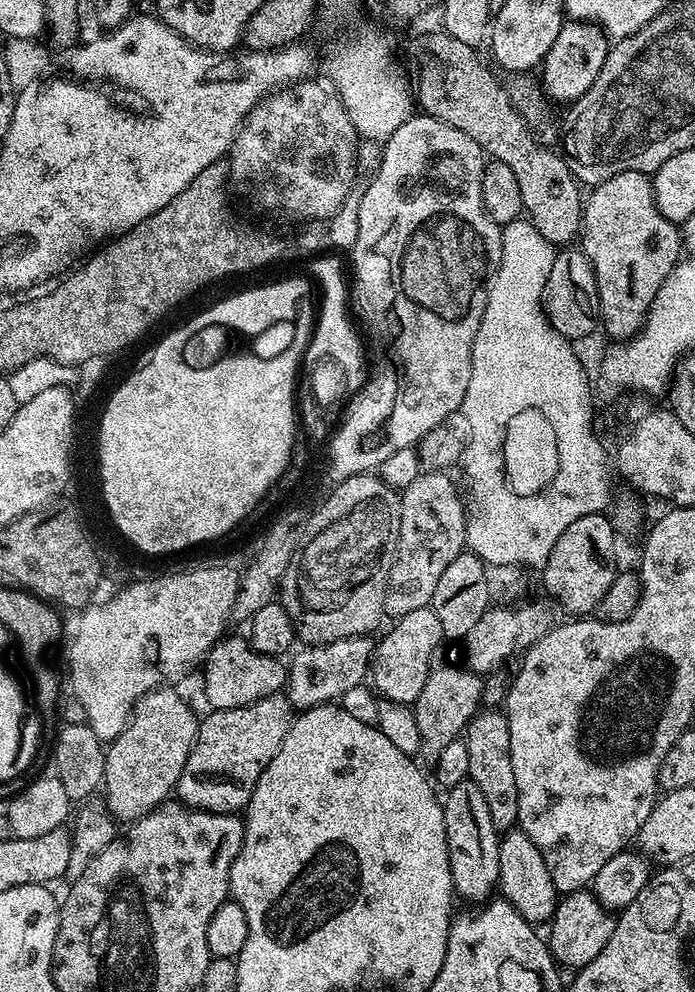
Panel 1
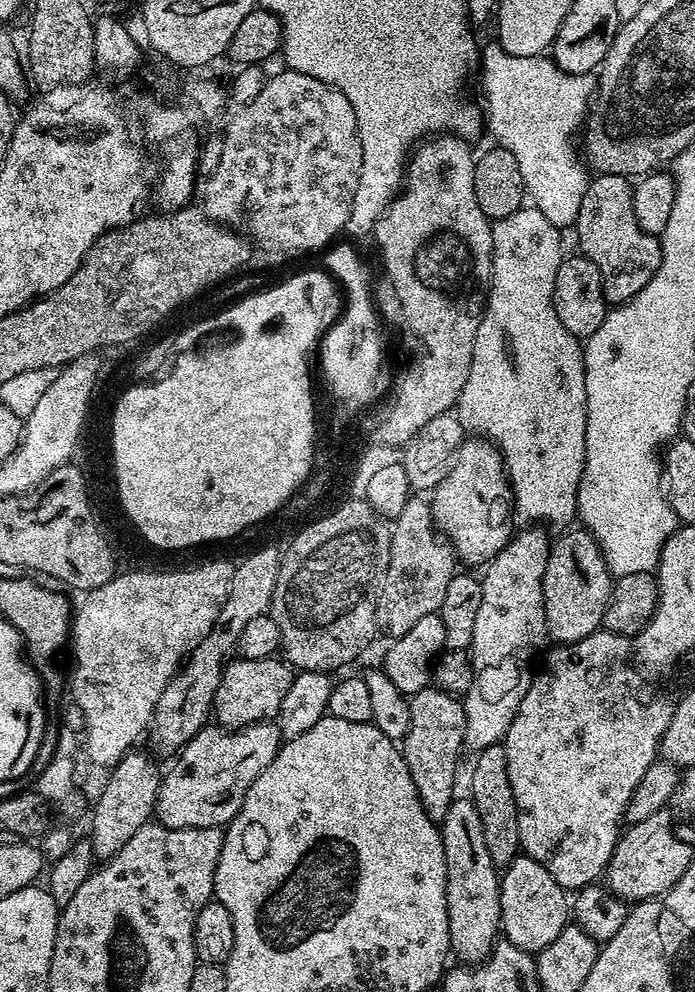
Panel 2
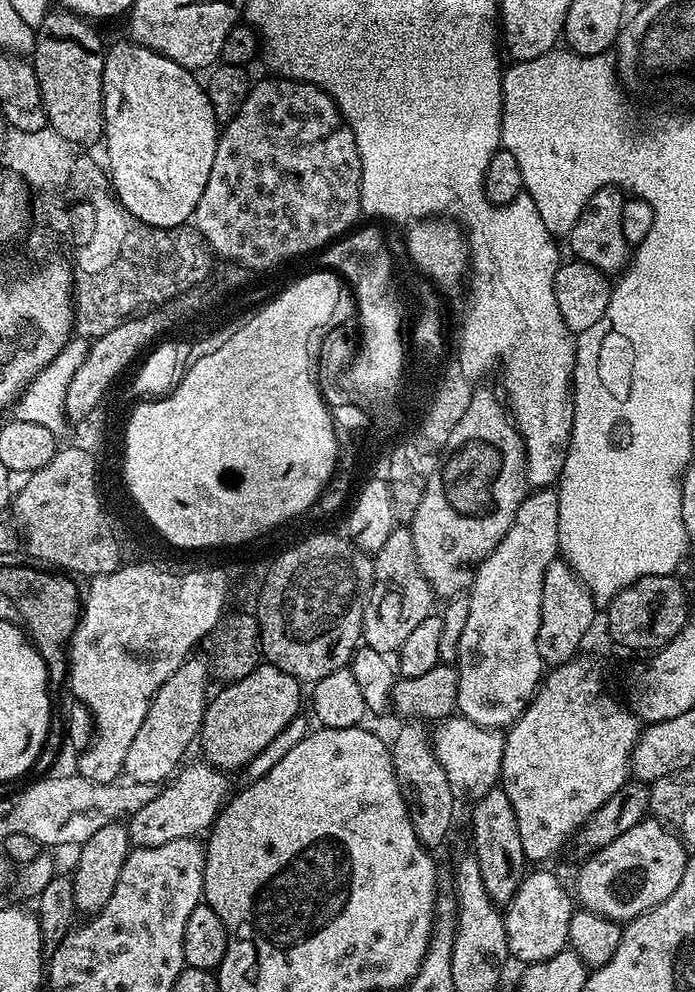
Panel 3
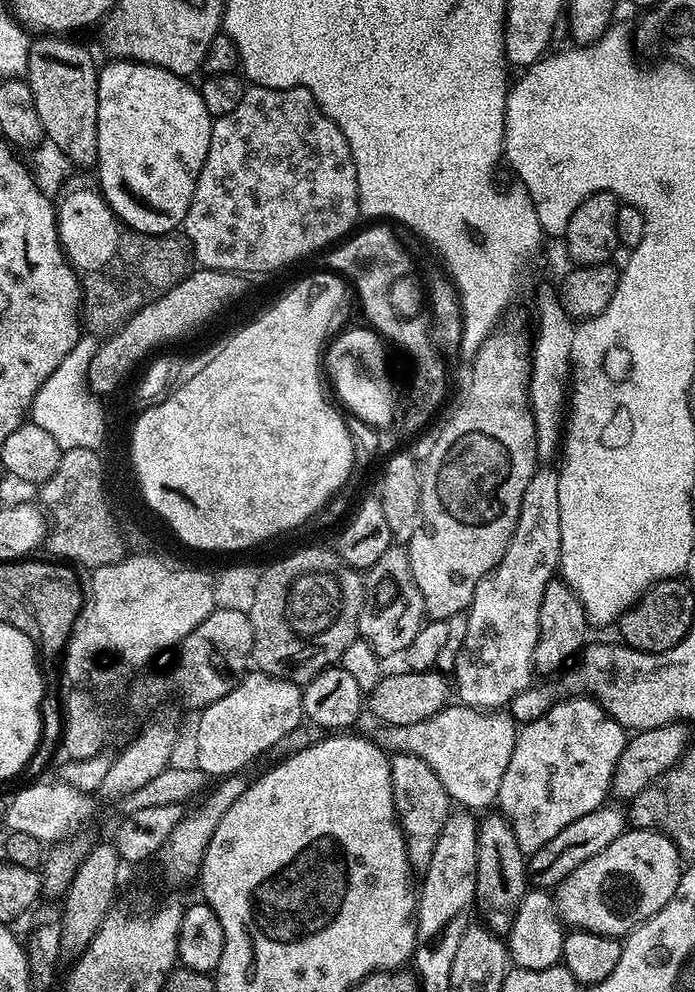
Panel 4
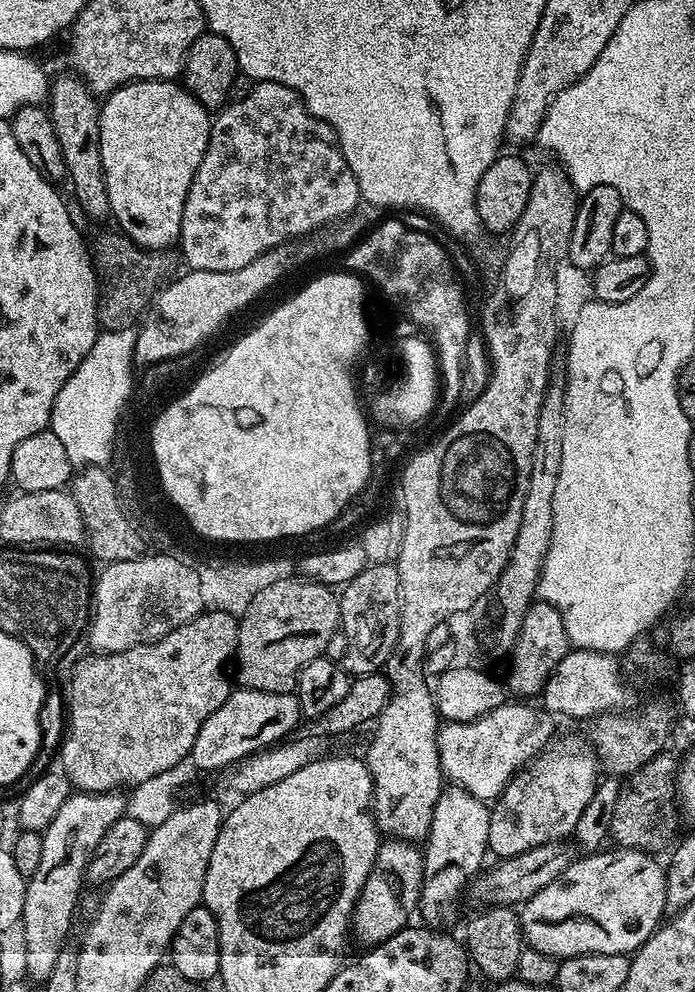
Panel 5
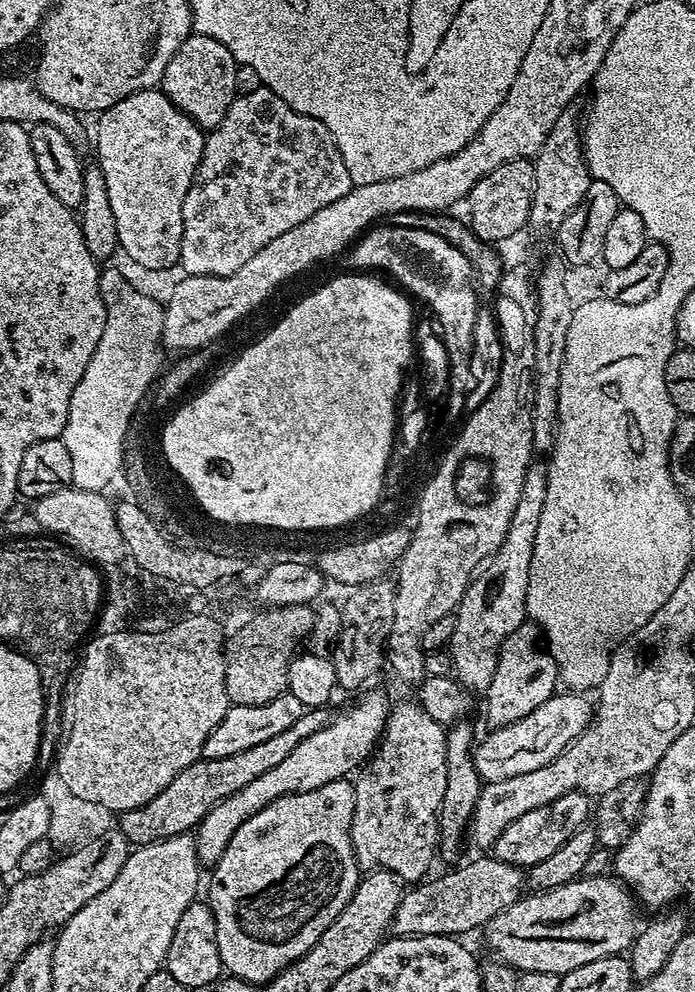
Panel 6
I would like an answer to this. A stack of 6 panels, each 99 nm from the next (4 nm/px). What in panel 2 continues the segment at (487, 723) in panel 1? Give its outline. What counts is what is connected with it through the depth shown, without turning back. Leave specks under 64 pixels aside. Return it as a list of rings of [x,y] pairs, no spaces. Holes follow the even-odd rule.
[[[503,743],[491,744],[475,753],[476,761],[472,764],[472,792],[470,799],[482,818],[482,834],[486,837],[486,848],[490,850],[490,858],[498,866],[506,866],[514,857],[521,855],[520,835],[518,834],[518,810],[514,802],[514,790],[510,790],[510,774],[506,762],[506,750]]]

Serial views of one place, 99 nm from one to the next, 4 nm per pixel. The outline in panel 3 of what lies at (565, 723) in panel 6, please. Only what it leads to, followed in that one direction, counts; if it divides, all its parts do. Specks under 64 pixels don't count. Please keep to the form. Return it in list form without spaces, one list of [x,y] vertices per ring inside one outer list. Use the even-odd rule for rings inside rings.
[[[461,716],[447,717],[435,728],[437,730],[432,734],[432,746],[450,783],[453,799],[458,802],[481,800],[499,781],[504,736],[495,729],[480,728]]]

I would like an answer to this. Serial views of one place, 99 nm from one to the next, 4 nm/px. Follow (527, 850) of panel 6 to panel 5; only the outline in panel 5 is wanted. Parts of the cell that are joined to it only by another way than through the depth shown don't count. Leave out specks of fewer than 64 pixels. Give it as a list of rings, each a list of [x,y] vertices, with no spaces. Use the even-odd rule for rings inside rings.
[[[564,736],[561,740],[553,739],[550,744],[515,778],[507,784],[504,792],[491,805],[490,834],[488,846],[491,855],[496,858],[517,856],[526,850],[534,850],[543,844],[554,844],[571,837],[578,826],[578,818],[582,818],[582,810],[594,798],[594,790],[598,783],[598,761],[596,753],[589,750],[576,736]]]

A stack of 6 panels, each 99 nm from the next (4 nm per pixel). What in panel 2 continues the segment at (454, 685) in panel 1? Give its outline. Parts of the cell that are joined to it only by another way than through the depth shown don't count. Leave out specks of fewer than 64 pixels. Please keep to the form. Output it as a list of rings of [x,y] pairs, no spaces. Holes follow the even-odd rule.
[[[429,686],[410,697],[410,724],[408,733],[402,739],[404,761],[414,778],[418,798],[431,820],[442,821],[446,810],[452,805],[456,792],[456,763],[464,745],[466,714],[463,703],[457,697],[441,688]]]

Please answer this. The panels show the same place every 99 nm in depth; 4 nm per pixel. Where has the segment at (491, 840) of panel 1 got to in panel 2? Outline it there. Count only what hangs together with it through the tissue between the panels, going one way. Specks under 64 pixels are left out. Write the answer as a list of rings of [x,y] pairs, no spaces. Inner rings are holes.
[[[470,798],[453,799],[452,805],[446,810],[446,818],[439,821],[438,827],[442,838],[442,850],[446,854],[446,914],[448,915],[448,947],[453,957],[457,956],[457,961],[468,966],[480,964],[492,952],[492,947],[496,945],[498,937],[501,935],[500,926],[500,876],[498,875],[498,865],[490,858],[490,850],[486,848],[486,837],[482,834],[482,818],[478,815],[478,810]]]

